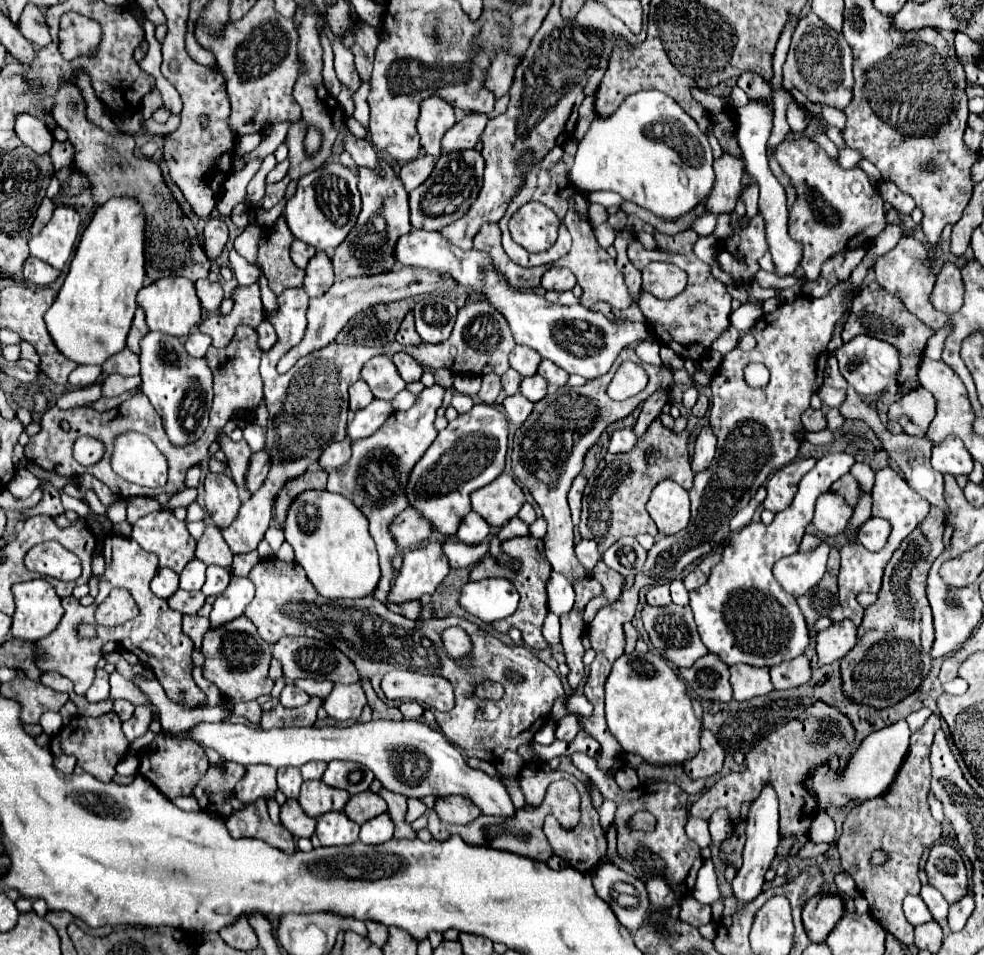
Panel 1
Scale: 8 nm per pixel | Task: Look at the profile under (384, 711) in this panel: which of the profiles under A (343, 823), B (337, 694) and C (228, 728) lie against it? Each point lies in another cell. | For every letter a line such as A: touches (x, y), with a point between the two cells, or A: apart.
A: apart
B: touches (363, 691)
C: touches (388, 719)

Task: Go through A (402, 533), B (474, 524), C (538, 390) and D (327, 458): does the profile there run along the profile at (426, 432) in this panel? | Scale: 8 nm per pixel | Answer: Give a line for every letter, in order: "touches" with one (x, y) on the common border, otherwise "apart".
A: touches (392, 533)
B: apart
C: apart
D: touches (346, 461)

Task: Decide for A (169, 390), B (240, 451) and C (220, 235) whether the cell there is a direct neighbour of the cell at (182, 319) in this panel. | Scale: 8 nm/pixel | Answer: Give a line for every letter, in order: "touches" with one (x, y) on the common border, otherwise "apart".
A: touches (166, 334)
B: apart
C: apart

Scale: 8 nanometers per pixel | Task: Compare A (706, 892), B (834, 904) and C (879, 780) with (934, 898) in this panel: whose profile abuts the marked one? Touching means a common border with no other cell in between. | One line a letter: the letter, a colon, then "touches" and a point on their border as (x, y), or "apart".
A: apart
B: apart
C: apart

